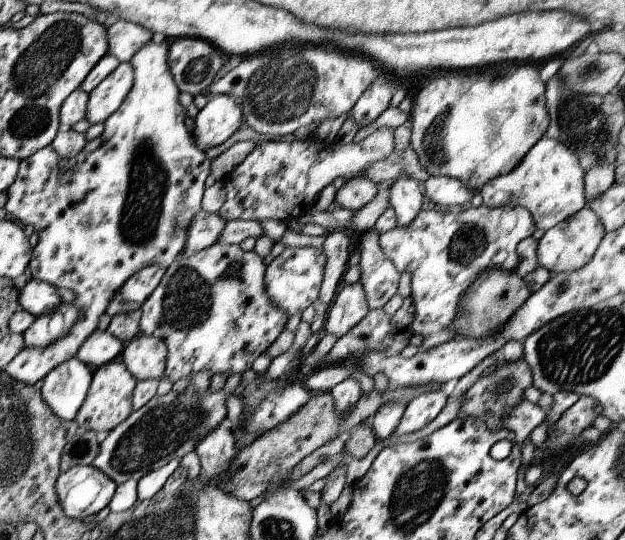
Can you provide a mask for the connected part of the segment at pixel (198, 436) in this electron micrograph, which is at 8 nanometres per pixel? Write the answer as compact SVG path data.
M191 383L181 394L171 389L164 396L155 395L107 434L107 438L99 443L99 454L92 465L112 477L118 485L131 478L138 481L145 474L157 471L175 458L182 459L194 450L211 430L225 420L227 398L223 389L199 394Z

